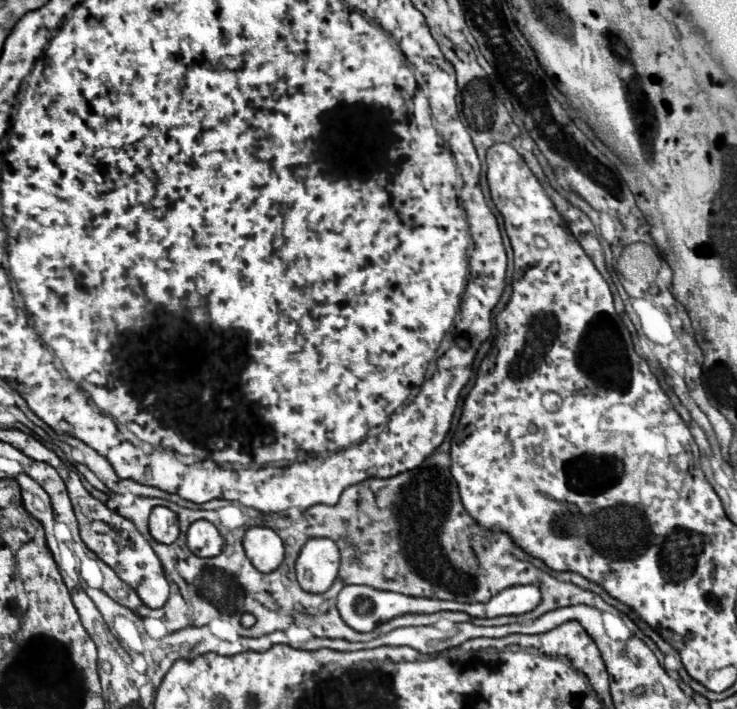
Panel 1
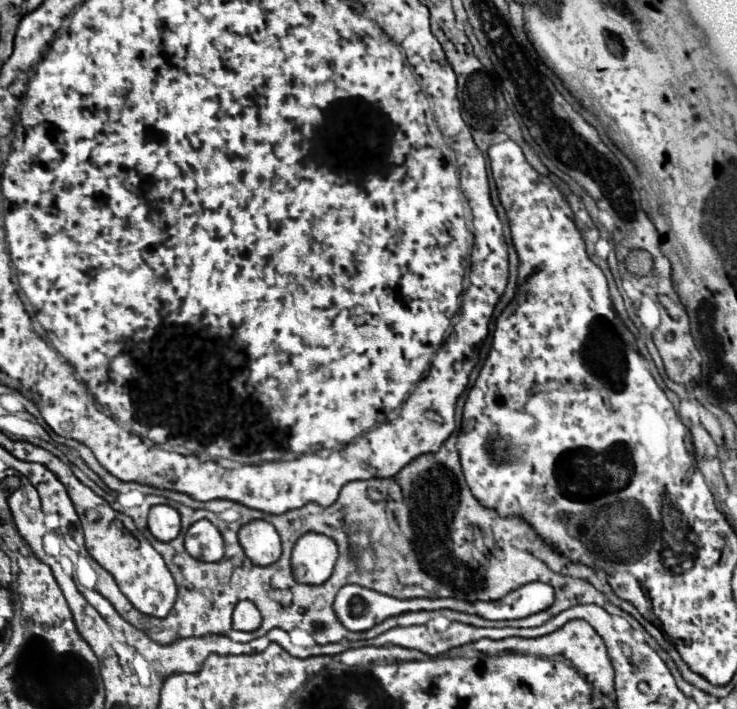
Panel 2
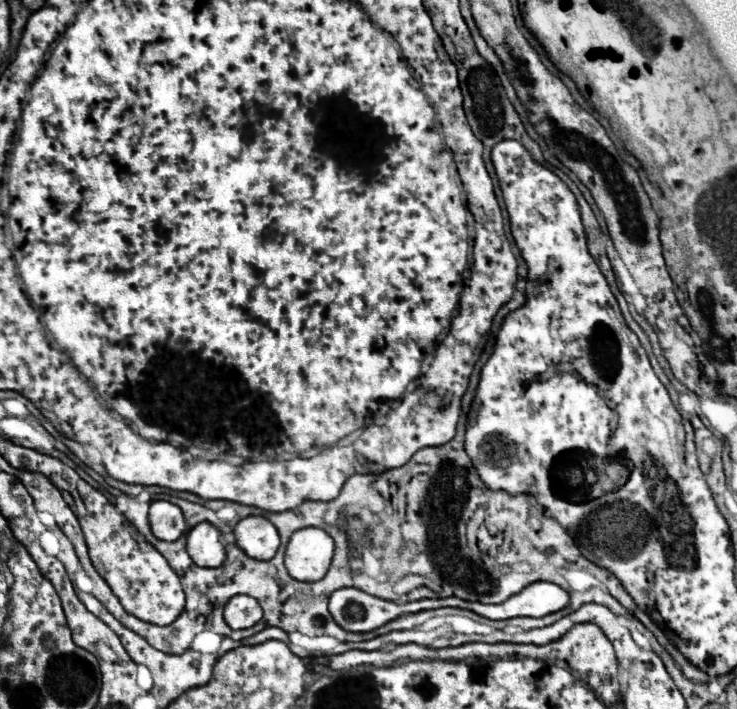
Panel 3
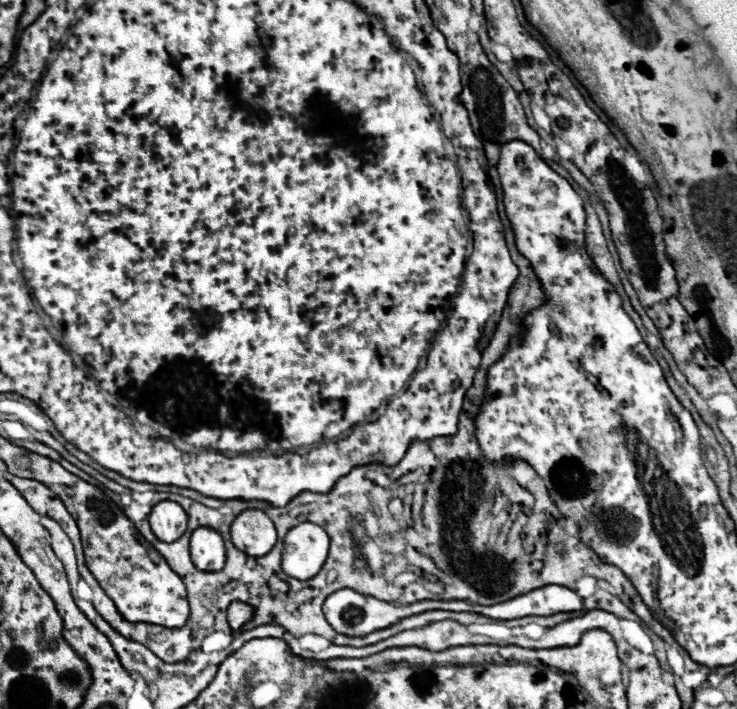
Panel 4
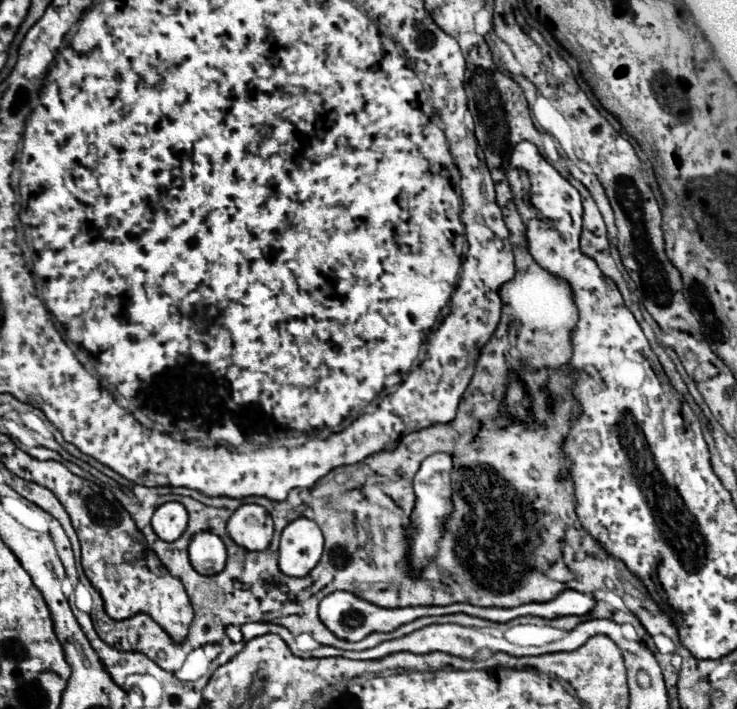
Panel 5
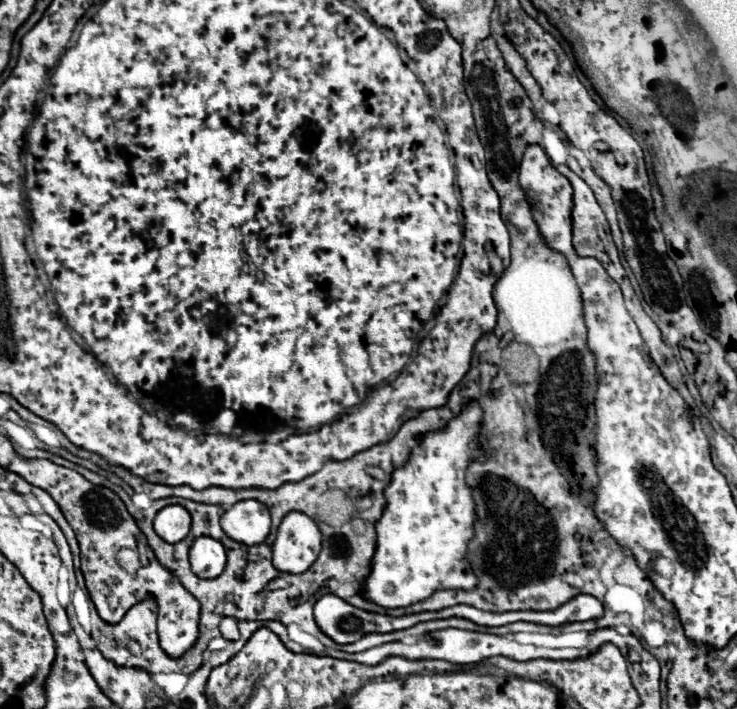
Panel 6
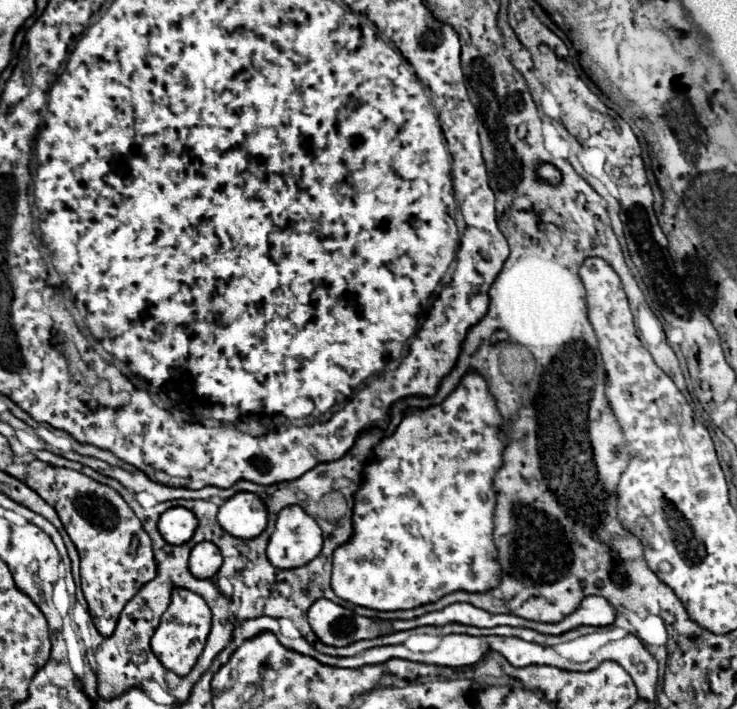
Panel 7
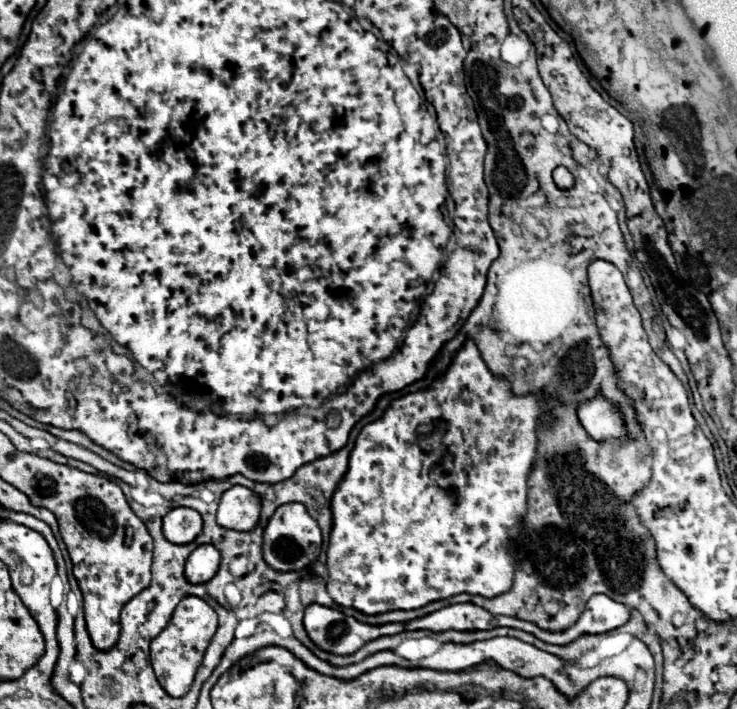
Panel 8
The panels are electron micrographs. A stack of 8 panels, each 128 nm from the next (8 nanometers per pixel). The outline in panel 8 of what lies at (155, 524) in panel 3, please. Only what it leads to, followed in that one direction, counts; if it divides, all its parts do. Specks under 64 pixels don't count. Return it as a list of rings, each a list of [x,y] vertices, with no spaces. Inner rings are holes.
[[[172,508],[164,516],[162,532],[172,544],[190,544],[202,532],[202,516],[192,508]]]

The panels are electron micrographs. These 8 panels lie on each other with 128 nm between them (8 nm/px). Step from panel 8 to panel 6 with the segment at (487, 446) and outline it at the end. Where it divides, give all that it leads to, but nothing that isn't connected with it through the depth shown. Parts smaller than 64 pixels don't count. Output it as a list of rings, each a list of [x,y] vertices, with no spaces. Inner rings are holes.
[[[470,402],[462,410],[462,414],[442,430],[432,432],[422,438],[422,452],[412,454],[410,462],[404,468],[394,470],[392,482],[386,488],[386,512],[376,524],[378,532],[378,552],[374,554],[374,568],[370,572],[370,580],[366,580],[366,598],[374,600],[384,608],[410,606],[418,600],[424,600],[434,590],[442,588],[464,588],[470,590],[478,584],[478,578],[472,574],[466,564],[466,544],[472,536],[474,524],[474,502],[470,496],[470,488],[464,482],[464,468],[470,458],[482,458],[482,450],[476,444],[476,434],[480,426],[480,406]]]

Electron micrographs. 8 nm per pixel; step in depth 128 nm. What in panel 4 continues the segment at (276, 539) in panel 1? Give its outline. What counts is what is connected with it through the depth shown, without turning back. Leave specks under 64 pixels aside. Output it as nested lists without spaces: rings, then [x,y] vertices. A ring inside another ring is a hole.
[[[244,510],[232,522],[232,542],[248,556],[266,556],[276,544],[276,528],[262,510]]]

